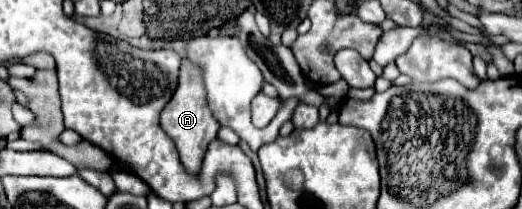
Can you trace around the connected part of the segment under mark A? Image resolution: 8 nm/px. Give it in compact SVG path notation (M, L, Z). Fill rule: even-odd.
M183 61L183 63L181 63L181 73L179 73L177 91L173 93L171 101L169 101L169 103L165 105L165 109L161 111L161 127L163 127L163 131L175 141L185 171L187 171L189 175L199 175L201 165L203 165L205 151L207 151L207 147L209 147L209 141L213 141L213 139L217 137L219 123L213 119L211 111L207 109L205 87L203 87L201 71L199 71L199 67L195 67L195 65L189 63L189 61Z

